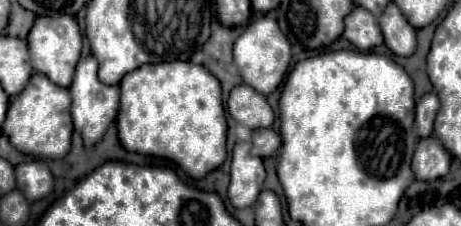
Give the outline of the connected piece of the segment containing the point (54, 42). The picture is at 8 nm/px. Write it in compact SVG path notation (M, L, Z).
M38 16L28 34L28 48L32 52L32 68L36 72L48 76L62 88L68 88L72 84L74 68L82 50L82 34L78 22L72 16Z

